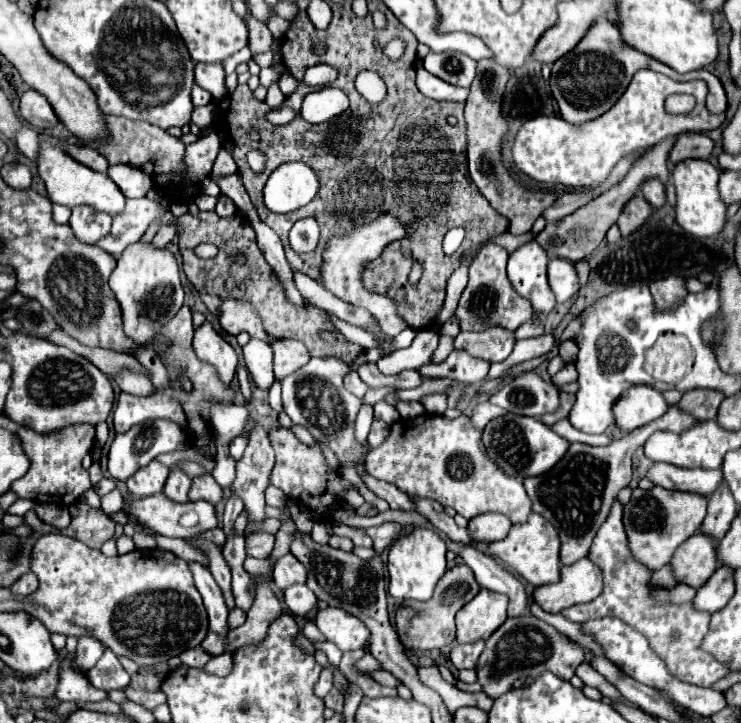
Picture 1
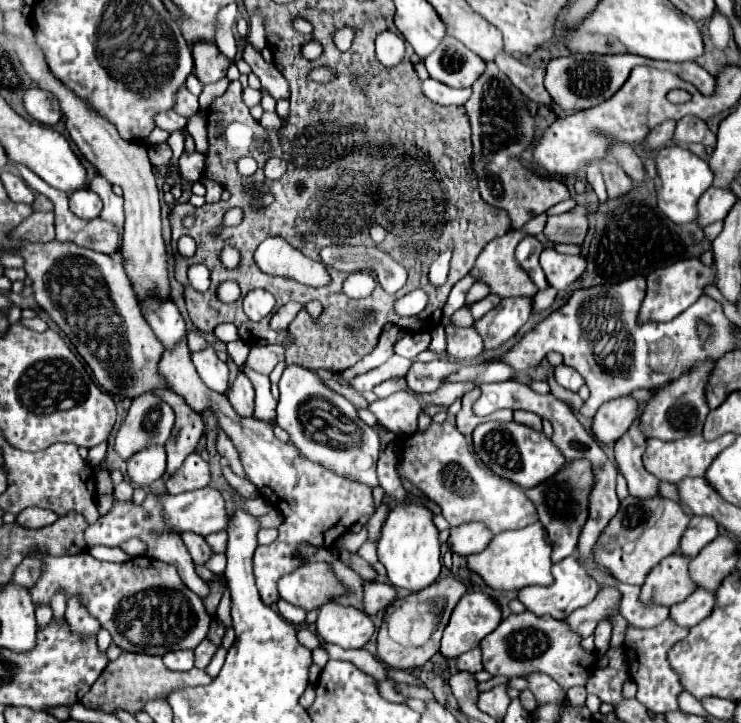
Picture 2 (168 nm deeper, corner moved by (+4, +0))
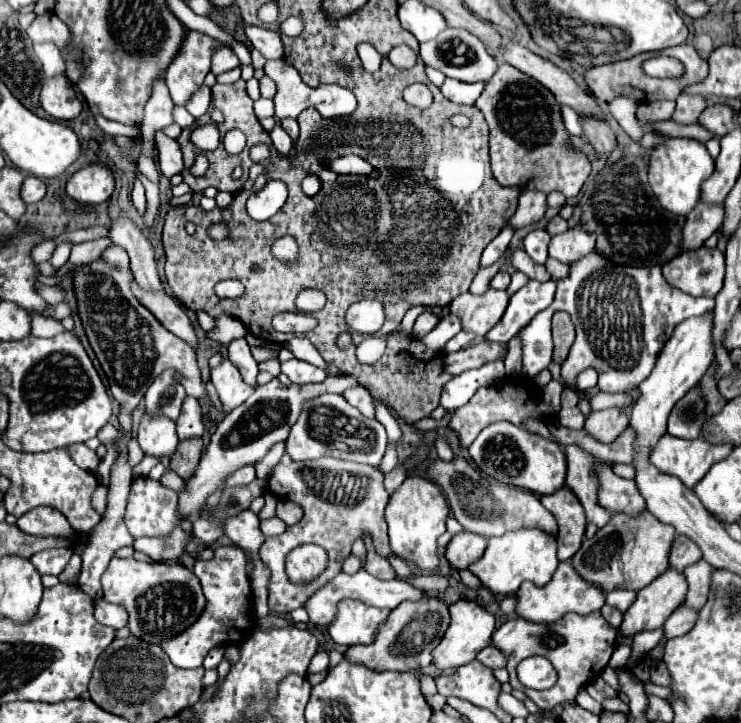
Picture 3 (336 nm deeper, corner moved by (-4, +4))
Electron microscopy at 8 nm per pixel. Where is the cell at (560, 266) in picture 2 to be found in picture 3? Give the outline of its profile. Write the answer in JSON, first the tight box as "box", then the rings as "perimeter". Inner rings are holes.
{"box":[548,228,596,264],"perimeter":[[[568,228],[566,232],[552,236],[548,252],[556,260],[564,264],[572,264],[572,260],[580,260],[580,256],[592,252],[594,244],[596,244],[594,232],[588,232],[584,228]]]}

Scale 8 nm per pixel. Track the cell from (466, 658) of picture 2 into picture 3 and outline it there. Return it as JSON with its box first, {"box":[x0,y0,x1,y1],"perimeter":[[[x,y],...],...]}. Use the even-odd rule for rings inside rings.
{"box":[476,646,506,670],"perimeter":[[[494,646],[484,648],[476,658],[478,658],[484,666],[488,666],[488,668],[492,668],[492,670],[506,666],[506,656],[504,656],[498,648],[494,648]]]}

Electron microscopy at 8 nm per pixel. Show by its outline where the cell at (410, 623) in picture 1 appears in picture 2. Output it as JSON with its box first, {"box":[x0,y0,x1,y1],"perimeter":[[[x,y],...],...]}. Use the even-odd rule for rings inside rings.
{"box":[378,576,466,668],"perimeter":[[[446,576],[424,588],[424,592],[408,594],[392,602],[386,608],[384,622],[378,632],[378,656],[392,668],[420,668],[426,664],[440,650],[442,632],[454,606],[464,594],[466,584],[454,576]]]}

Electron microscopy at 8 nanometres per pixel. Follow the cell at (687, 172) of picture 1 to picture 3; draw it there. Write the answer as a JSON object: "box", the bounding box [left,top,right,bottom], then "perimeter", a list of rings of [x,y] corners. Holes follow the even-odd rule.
{"box":[648,138,714,216],"perimeter":[[[668,138],[662,144],[658,144],[650,154],[648,182],[664,210],[686,216],[698,204],[702,180],[706,180],[712,174],[712,170],[714,170],[714,160],[710,158],[702,142],[692,138]]]}

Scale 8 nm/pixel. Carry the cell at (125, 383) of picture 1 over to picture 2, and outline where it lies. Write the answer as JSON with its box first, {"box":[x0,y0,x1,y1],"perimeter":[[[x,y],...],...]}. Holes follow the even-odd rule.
{"box":[154,390,204,476],"perimeter":[[[154,390],[154,394],[160,396],[166,404],[170,404],[172,410],[176,412],[176,426],[166,444],[168,456],[166,474],[174,476],[182,462],[186,460],[186,456],[196,450],[196,444],[204,430],[204,422],[192,408],[188,408],[188,404],[184,404],[184,398],[176,396],[172,390]]]}

